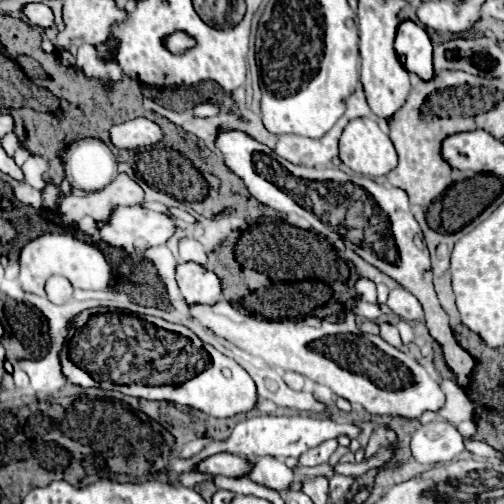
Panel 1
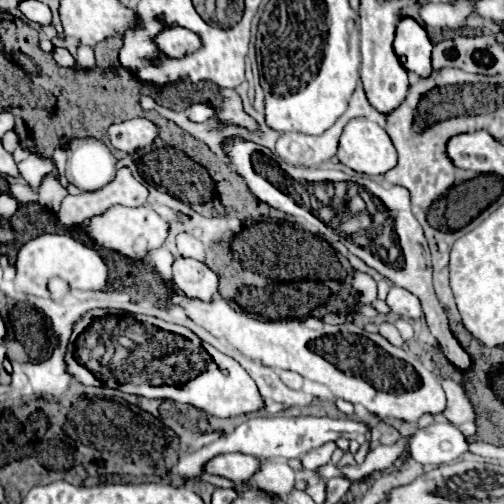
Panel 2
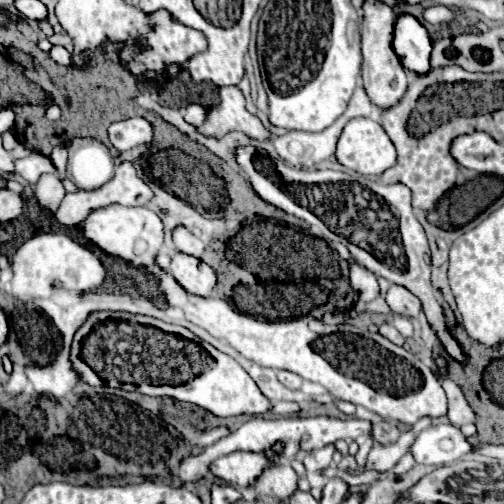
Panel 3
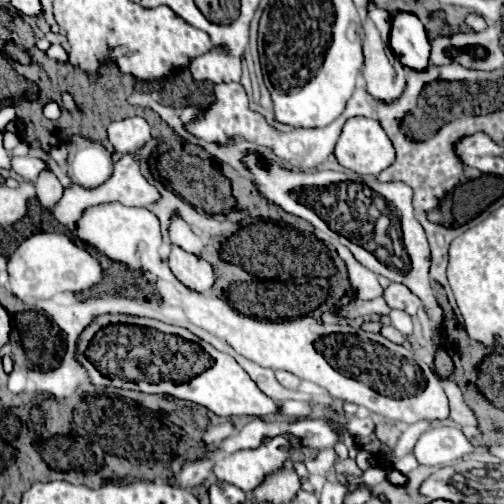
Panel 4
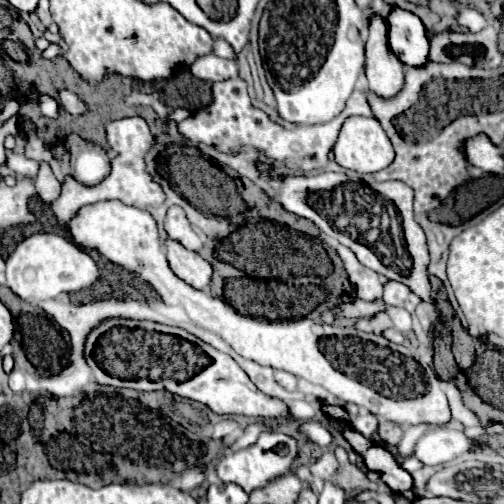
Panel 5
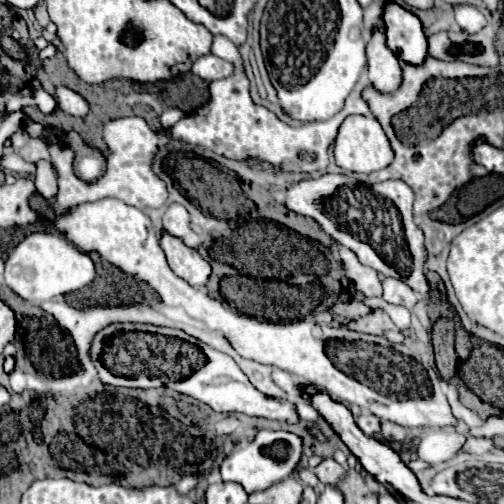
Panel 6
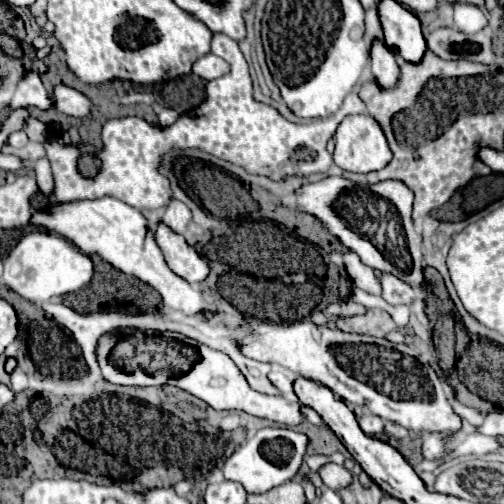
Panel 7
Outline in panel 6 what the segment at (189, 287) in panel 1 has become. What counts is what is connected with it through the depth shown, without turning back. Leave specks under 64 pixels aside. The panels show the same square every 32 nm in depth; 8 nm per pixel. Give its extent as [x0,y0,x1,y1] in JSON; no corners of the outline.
[160,230,210,286]

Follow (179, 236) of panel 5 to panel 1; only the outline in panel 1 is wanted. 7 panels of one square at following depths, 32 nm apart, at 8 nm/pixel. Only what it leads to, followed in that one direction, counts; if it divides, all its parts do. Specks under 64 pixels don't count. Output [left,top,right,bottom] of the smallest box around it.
[180,238,206,264]

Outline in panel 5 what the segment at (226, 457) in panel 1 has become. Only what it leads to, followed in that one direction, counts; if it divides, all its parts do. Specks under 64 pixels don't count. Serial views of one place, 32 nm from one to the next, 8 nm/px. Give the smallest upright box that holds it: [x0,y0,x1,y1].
[218,432,298,492]

